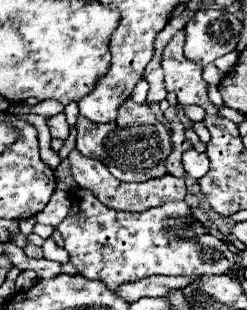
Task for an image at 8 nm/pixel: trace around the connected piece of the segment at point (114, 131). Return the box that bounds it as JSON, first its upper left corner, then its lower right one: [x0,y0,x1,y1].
[76,100,172,182]

